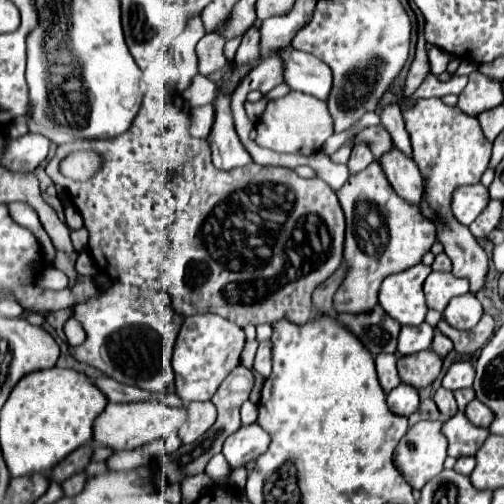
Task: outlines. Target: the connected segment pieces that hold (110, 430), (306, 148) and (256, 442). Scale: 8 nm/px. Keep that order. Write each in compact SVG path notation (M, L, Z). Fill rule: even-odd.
M137 401L137 403L107 403L105 411L93 427L93 439L115 451L131 451L155 439L163 439L177 431L187 419L187 409L167 407L161 401Z
M291 91L281 99L269 101L267 109L259 117L261 125L255 125L257 137L255 143L259 147L277 151L277 153L301 153L311 155L321 149L321 145L333 135L333 119L329 115L327 103L321 99L315 99L311 95Z
M257 423L241 425L233 435L229 435L223 443L223 455L229 461L231 469L241 467L243 463L257 459L267 451L271 437Z

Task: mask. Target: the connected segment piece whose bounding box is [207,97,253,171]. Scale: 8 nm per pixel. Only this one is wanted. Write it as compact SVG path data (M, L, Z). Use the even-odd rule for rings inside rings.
M219 97L215 103L215 125L211 129L211 135L207 137L211 151L213 151L213 165L221 171L231 171L237 167L245 167L253 163L251 155L239 141L235 127L233 127L233 117L229 109L231 99L229 97Z

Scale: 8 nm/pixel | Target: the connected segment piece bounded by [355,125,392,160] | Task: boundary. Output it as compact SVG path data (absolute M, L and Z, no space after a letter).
M376 125L363 129L357 137L355 137L355 145L365 143L367 147L371 147L371 153L375 160L379 159L385 152L390 151L392 147L391 135L383 125Z

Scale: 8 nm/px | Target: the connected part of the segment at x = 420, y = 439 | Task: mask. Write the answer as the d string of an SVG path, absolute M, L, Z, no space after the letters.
M419 421L409 427L395 449L395 467L413 489L423 485L443 471L447 459L447 437L441 433L441 421Z

